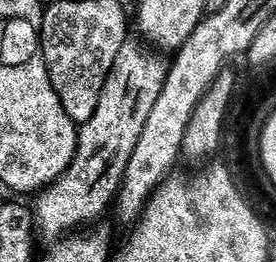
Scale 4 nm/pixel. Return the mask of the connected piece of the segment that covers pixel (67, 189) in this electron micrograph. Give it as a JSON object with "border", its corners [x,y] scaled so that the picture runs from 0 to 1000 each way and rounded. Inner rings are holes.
{"border":[[[460,168],[442,179],[435,214],[420,214],[420,244],[406,260],[406,275],[391,290],[391,305],[377,321],[377,351],[362,351],[362,397],[348,397],[348,427],[333,443],[333,458],[293,469],[290,492],[283,500],[283,576],[275,595],[261,611],[261,626],[250,641],[221,664],[210,683],[199,687],[185,710],[170,710],[163,725],[149,729],[134,744],[138,786],[130,782],[130,847],[141,866],[152,863],[167,878],[239,878],[225,885],[254,885],[283,863],[293,847],[319,847],[333,832],[355,828],[417,760],[428,729],[442,718],[442,676],[457,664],[457,645],[464,641],[464,611],[478,611],[478,580],[493,580],[493,550],[507,550],[507,519],[522,504],[522,473],[536,473],[536,443],[551,443],[551,412],[565,412],[565,382],[580,382],[580,366],[594,351],[594,321],[601,317],[601,275],[609,263],[609,237],[583,221],[572,206],[554,206],[543,191],[511,191],[500,176],[482,176],[482,168]]]}

